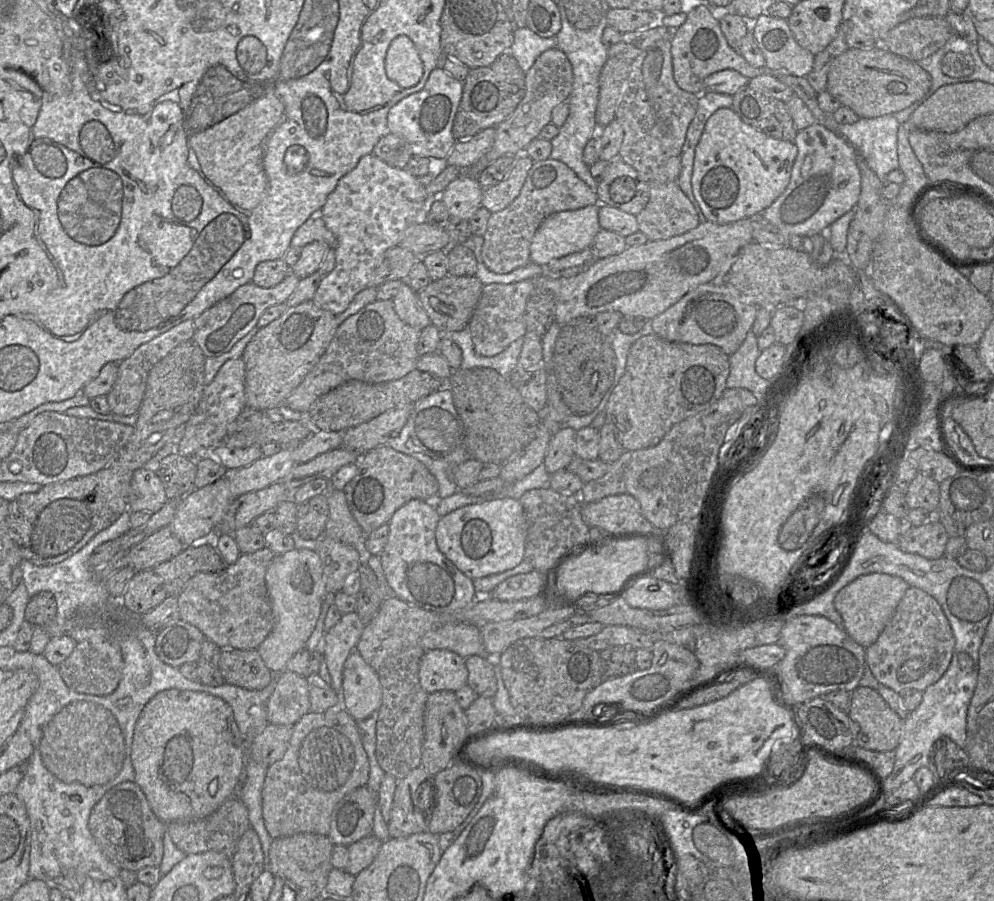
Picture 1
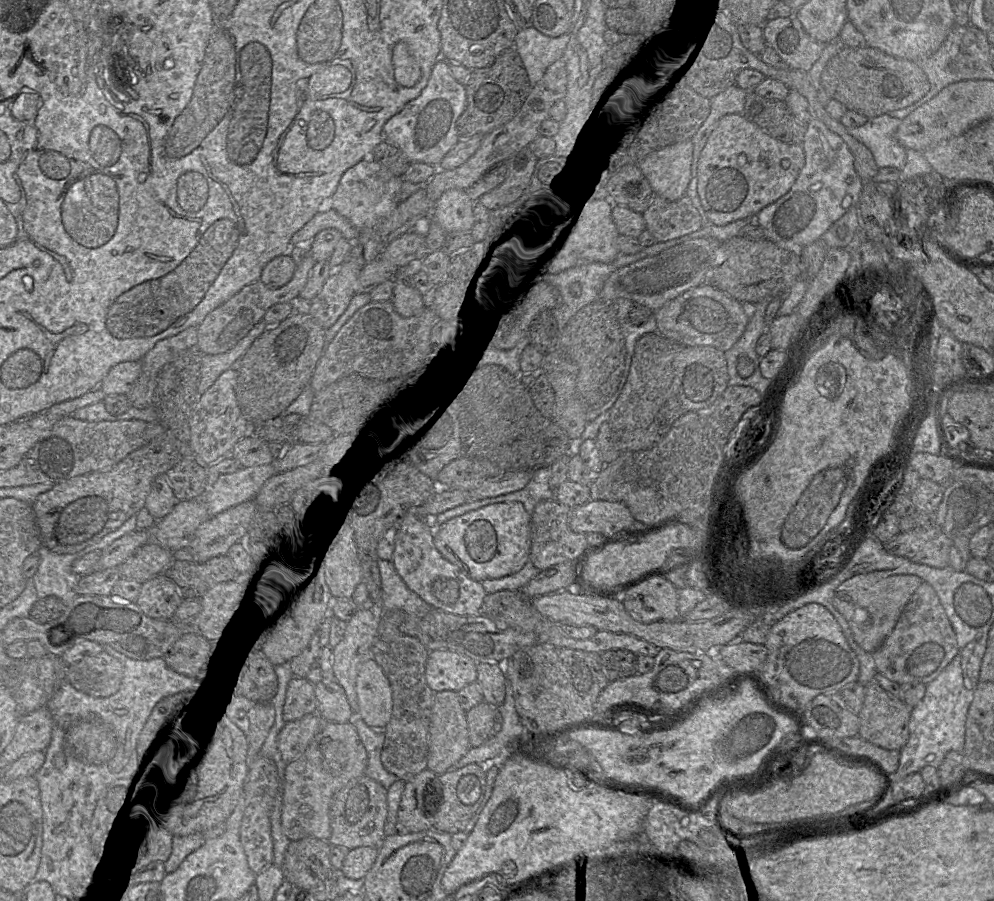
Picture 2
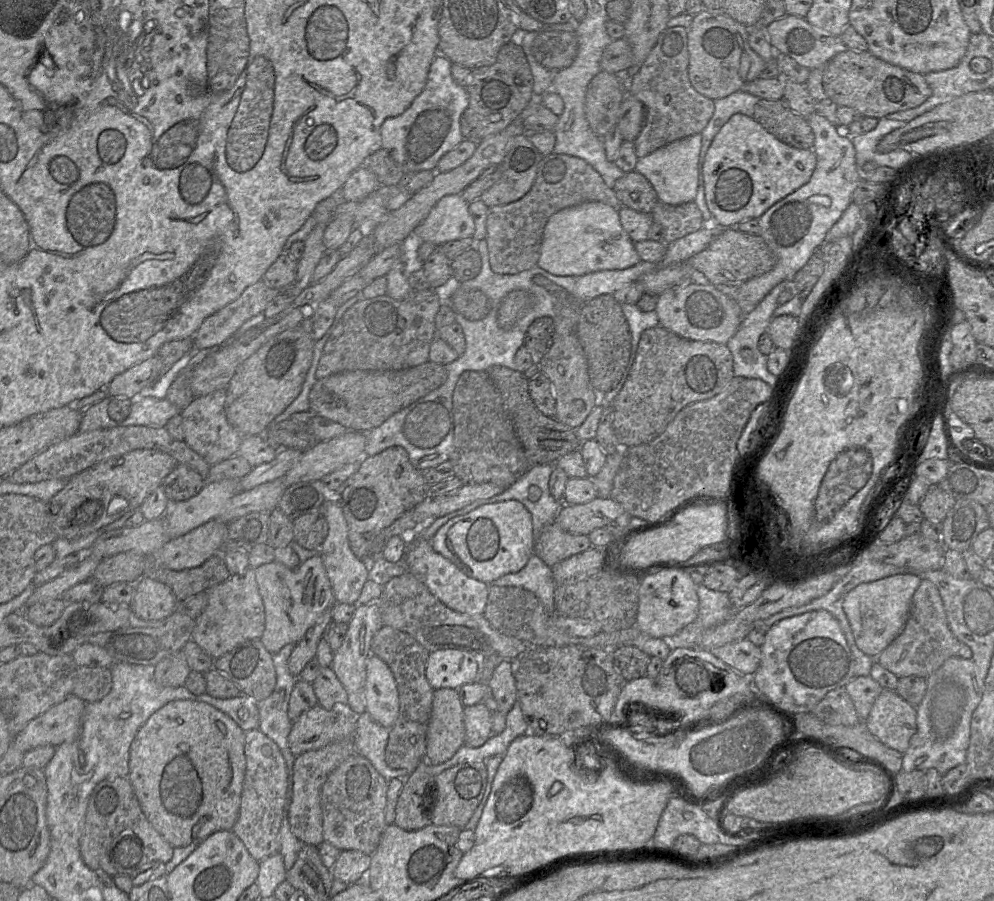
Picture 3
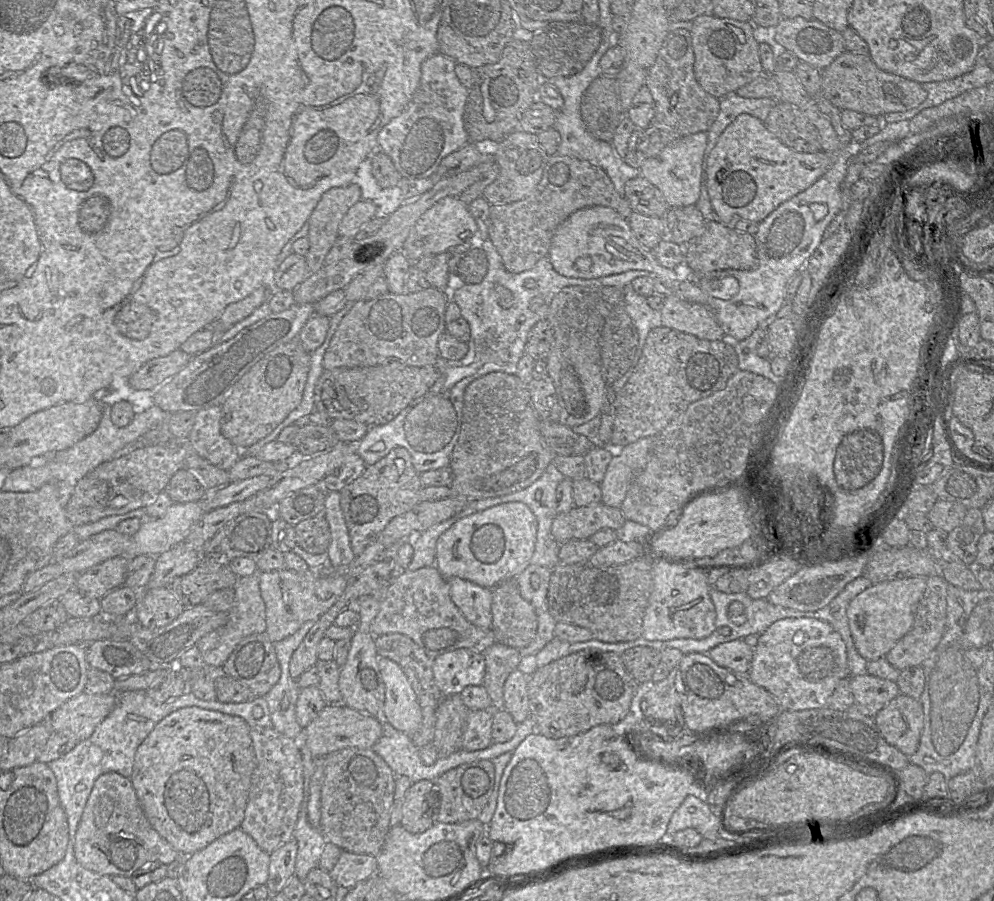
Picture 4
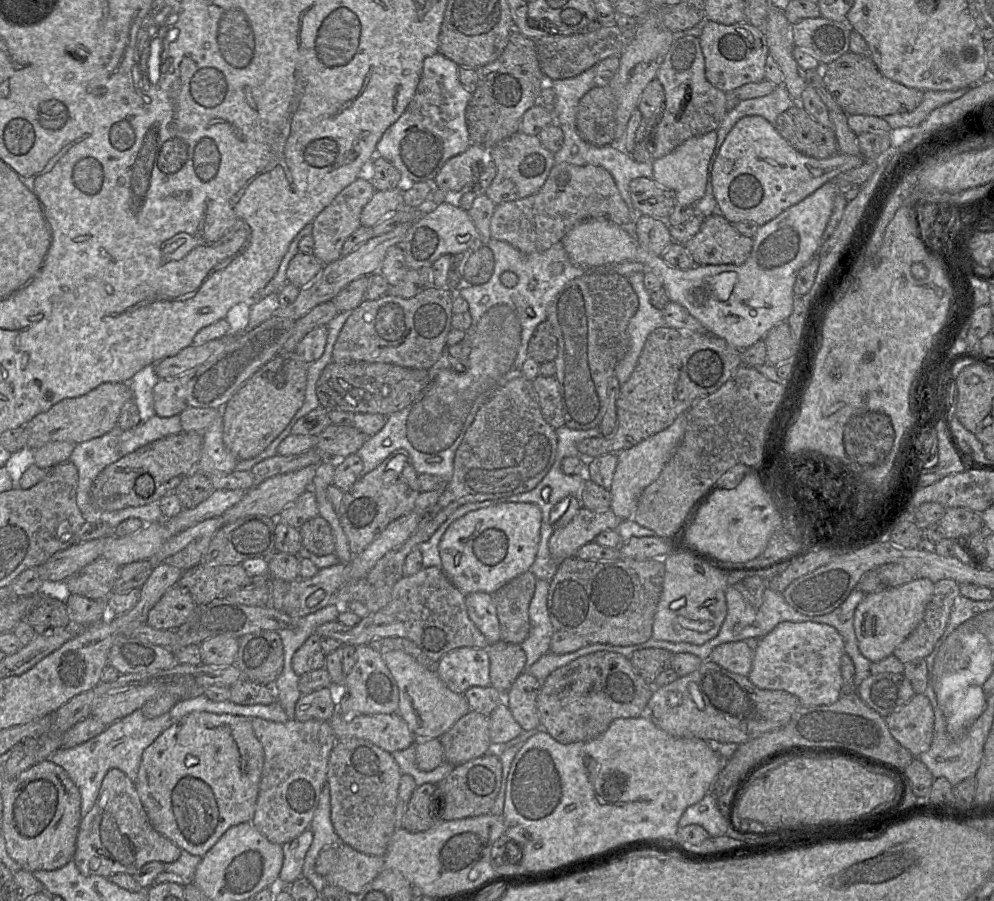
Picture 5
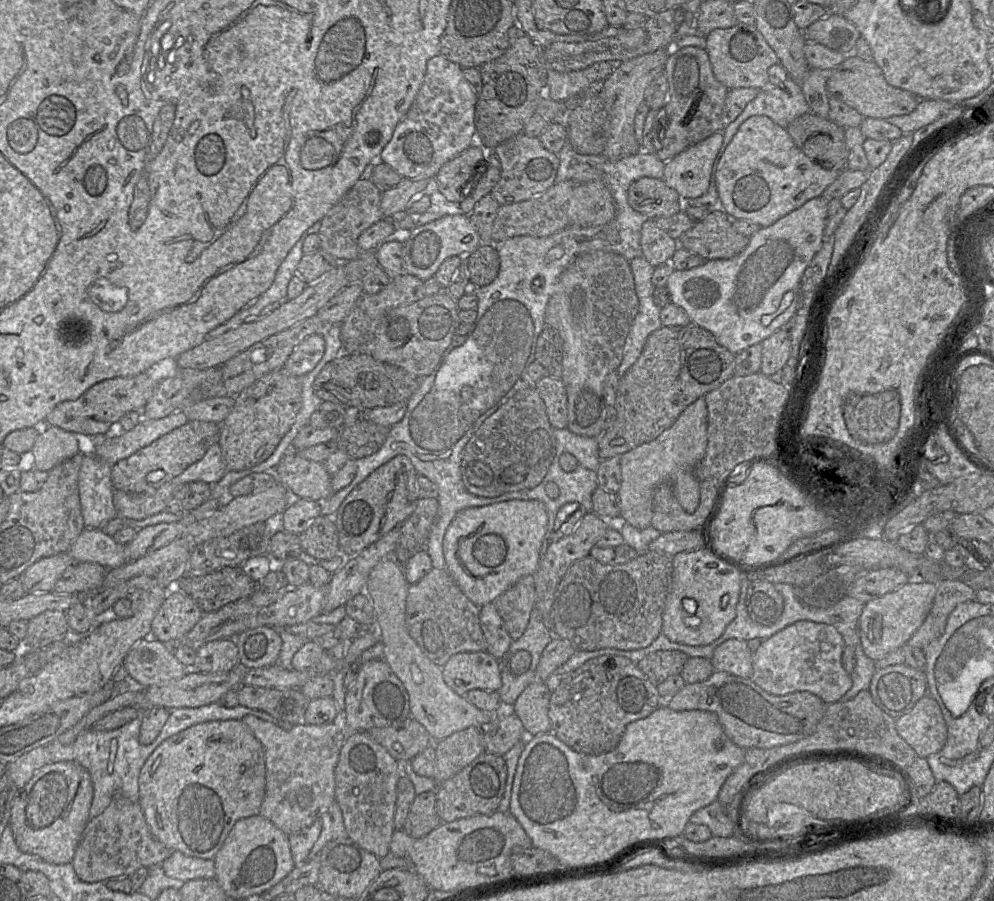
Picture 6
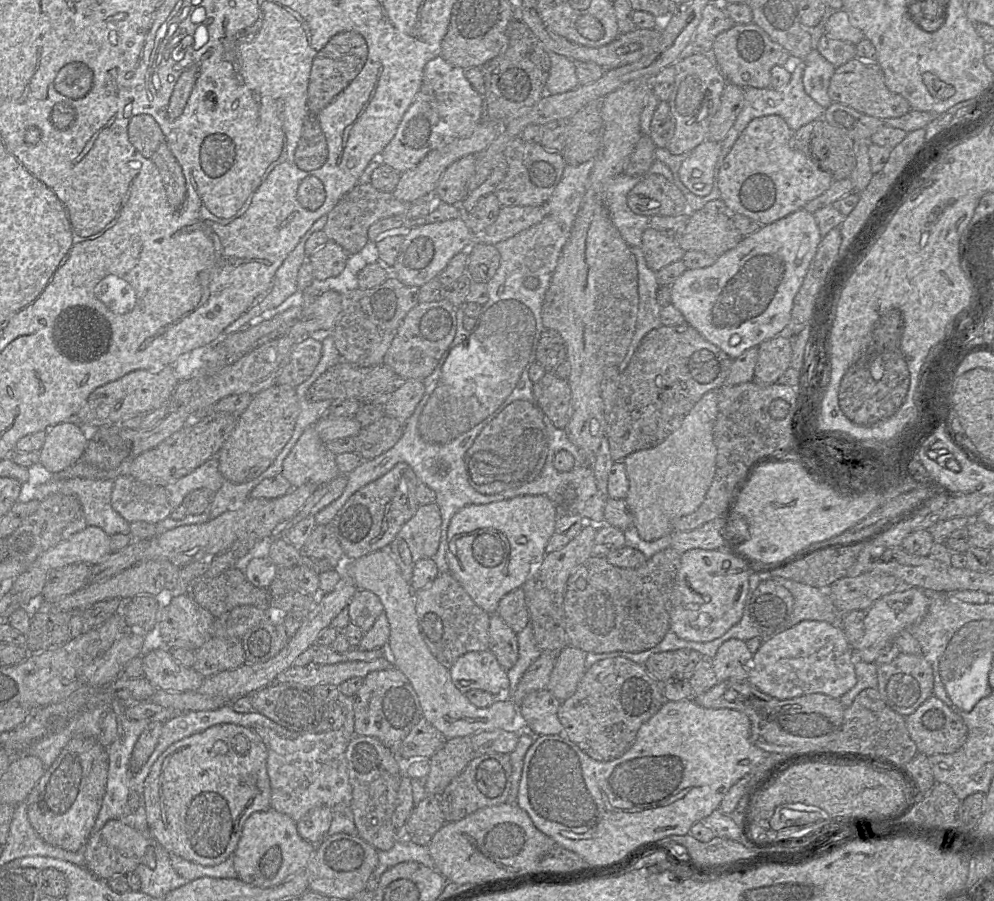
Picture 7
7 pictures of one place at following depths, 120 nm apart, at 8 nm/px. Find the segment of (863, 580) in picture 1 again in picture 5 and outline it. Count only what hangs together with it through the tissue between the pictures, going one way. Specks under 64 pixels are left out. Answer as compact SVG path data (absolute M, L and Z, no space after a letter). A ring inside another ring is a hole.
M914 578L903 585L865 594L854 612L854 632L861 654L871 663L890 655L911 634L923 618L931 599L934 583L927 578Z

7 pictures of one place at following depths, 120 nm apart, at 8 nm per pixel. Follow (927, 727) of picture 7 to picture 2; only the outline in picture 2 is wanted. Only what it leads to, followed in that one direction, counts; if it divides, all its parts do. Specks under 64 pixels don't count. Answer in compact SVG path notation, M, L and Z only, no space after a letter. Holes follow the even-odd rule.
M874 680L865 685L865 697L858 714L858 736L887 750L900 750L909 739L909 720L911 708L901 699L893 697Z

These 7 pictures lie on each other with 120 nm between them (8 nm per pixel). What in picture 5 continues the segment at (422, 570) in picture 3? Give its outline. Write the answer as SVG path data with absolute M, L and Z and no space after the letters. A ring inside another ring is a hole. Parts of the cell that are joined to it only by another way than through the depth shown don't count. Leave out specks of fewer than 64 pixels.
M486 592L470 593L465 596L465 604L470 619L475 624L475 626L483 633L488 641L488 644L500 641L500 624L492 595Z

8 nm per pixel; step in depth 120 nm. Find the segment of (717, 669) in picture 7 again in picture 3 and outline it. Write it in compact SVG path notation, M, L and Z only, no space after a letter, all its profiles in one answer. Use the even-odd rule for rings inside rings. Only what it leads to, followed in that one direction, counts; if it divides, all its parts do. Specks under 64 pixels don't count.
M744 638L711 652L739 674L753 676L760 665L761 648Z

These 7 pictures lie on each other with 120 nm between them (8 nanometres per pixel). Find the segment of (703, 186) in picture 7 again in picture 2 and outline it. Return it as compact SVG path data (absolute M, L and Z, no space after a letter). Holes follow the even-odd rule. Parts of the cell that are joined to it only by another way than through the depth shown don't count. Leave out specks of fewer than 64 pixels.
M685 140L647 155L638 168L655 196L675 201L686 195L691 180L693 144Z

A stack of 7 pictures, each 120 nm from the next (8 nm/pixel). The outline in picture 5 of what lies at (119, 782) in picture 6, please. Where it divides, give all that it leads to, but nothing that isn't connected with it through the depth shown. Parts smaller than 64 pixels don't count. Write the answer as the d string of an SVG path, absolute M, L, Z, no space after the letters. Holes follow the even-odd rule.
M142 709L109 724L105 730L91 739L73 747L60 748L50 756L50 760L62 767L78 787L81 796L81 814L86 815L93 807L105 774L112 768L124 772L135 782L143 751L156 738L160 728L167 724L164 717L146 717Z

